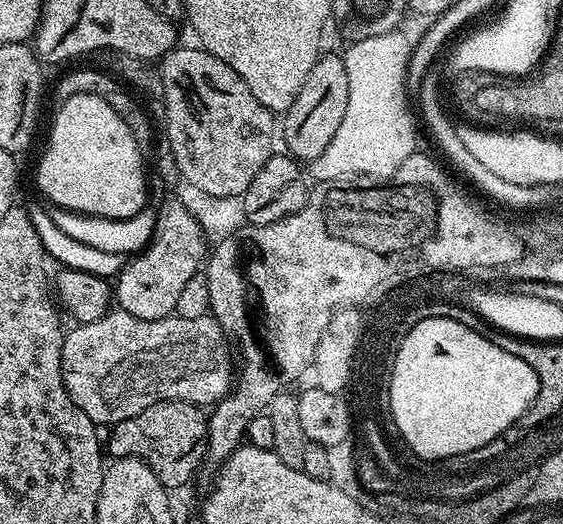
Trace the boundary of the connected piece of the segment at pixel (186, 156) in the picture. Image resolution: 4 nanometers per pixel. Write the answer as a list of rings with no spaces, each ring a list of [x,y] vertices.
[[[175,47],[160,59],[159,71],[163,84],[161,96],[166,108],[163,117],[167,123],[165,140],[170,146],[182,181],[193,184],[211,196],[242,197],[253,182],[253,177],[257,176],[257,172],[274,153],[273,132],[277,130],[274,113],[253,96],[245,80],[241,80],[233,68],[200,47]]]

